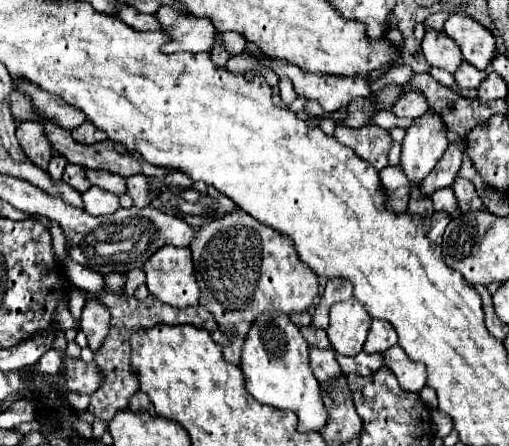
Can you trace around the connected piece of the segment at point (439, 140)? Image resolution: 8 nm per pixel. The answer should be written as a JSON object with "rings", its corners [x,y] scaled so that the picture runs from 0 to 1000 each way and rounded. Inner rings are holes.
{"rings":[[[833,253],[802,289],[790,321],[786,379],[809,410],[825,410],[880,334],[876,280],[857,253]]]}

